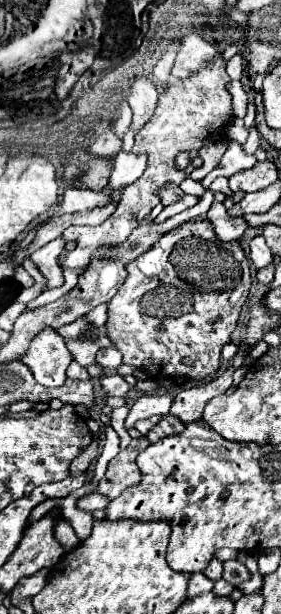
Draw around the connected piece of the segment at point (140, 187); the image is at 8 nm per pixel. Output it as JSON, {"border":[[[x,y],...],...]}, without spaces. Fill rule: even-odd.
{"border":[[[219,56],[217,62],[207,64],[207,68],[199,70],[199,74],[195,74],[191,80],[171,84],[163,90],[151,120],[135,136],[133,154],[145,154],[147,156],[147,168],[145,168],[143,176],[123,190],[115,212],[103,224],[99,224],[99,226],[69,226],[61,234],[61,238],[65,242],[75,242],[75,248],[65,252],[65,256],[61,260],[63,274],[65,274],[65,286],[57,288],[57,290],[43,292],[31,304],[27,304],[27,310],[35,310],[35,308],[43,306],[45,302],[49,304],[49,302],[61,298],[63,294],[67,294],[77,284],[77,276],[89,266],[91,256],[97,250],[125,242],[129,238],[129,234],[145,220],[145,216],[152,211],[155,205],[161,202],[159,192],[163,188],[167,188],[167,184],[179,186],[189,176],[187,170],[179,170],[175,166],[175,158],[177,158],[179,152],[199,150],[203,144],[217,140],[217,134],[213,134],[213,132],[225,132],[223,122],[227,122],[227,116],[233,116],[231,94],[227,90],[229,82],[231,82],[231,78],[227,76],[225,64]]]}

